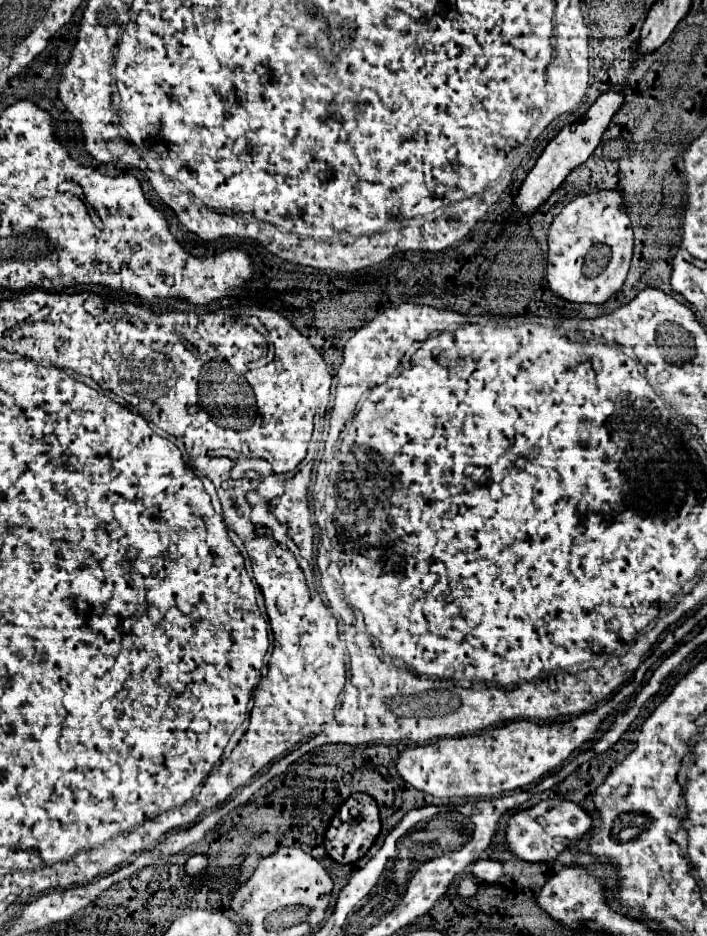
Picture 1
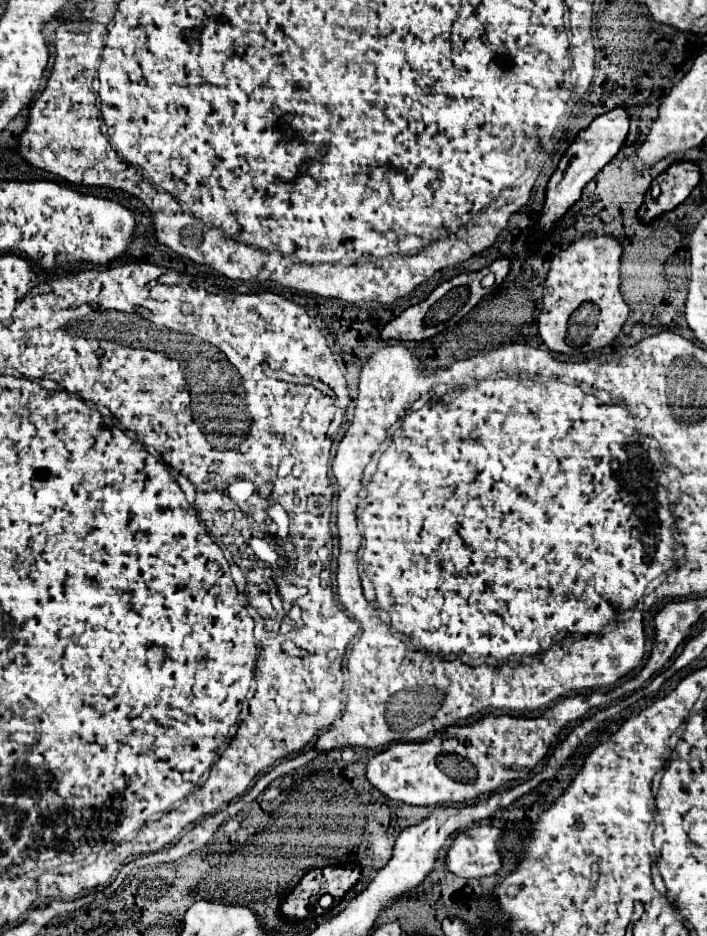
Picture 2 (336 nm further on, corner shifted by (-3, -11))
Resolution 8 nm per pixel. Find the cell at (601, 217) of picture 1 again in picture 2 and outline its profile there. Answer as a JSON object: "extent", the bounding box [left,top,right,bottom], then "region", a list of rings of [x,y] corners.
{"extent":[539,236,629,362],"region":[[[583,236],[555,256],[555,270],[549,270],[539,316],[539,334],[551,352],[581,362],[587,354],[609,346],[617,338],[629,316],[619,292],[621,256],[622,246],[611,236]]]}

